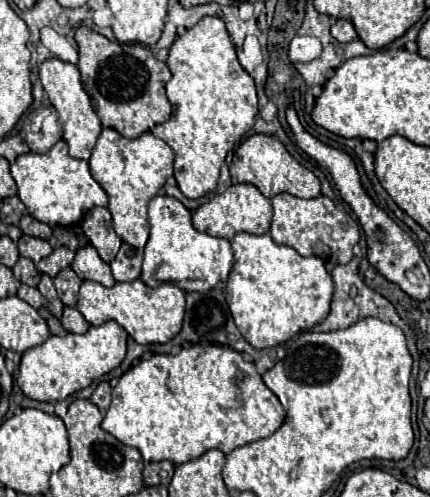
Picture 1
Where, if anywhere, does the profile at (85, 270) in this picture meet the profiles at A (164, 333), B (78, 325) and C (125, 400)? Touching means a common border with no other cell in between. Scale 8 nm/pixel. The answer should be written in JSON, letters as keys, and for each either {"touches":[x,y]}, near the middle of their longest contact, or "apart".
{"A":{"touches":[100,282]},"B":"apart","C":"apart"}

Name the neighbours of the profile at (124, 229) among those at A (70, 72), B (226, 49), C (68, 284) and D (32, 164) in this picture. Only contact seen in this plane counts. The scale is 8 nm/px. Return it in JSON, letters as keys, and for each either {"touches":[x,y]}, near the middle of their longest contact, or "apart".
{"A":{"touches":[95,145]},"B":{"touches":[169,146]},"C":"apart","D":{"touches":[98,183]}}

